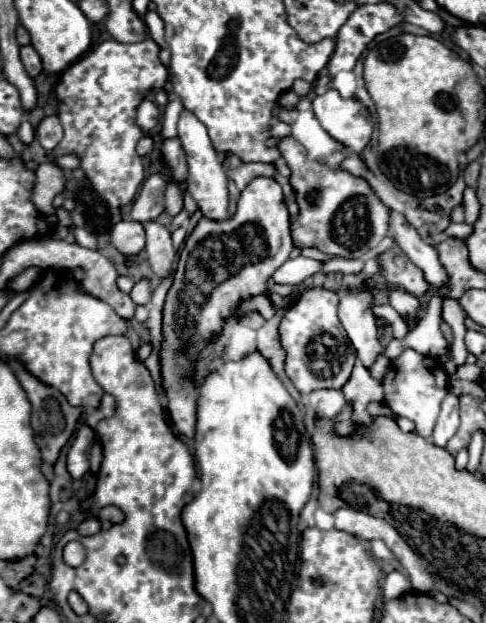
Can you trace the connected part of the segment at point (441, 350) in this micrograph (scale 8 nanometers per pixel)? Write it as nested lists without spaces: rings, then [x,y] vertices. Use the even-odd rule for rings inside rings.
[[[434,293],[430,303],[428,303],[426,317],[420,319],[416,323],[416,327],[412,327],[404,339],[392,339],[384,349],[384,357],[394,361],[402,355],[402,351],[414,349],[426,357],[432,357],[432,359],[438,359],[440,363],[446,363],[450,359],[452,349],[450,349],[450,343],[444,339],[440,325],[438,325],[440,305],[442,305],[442,295]]]

